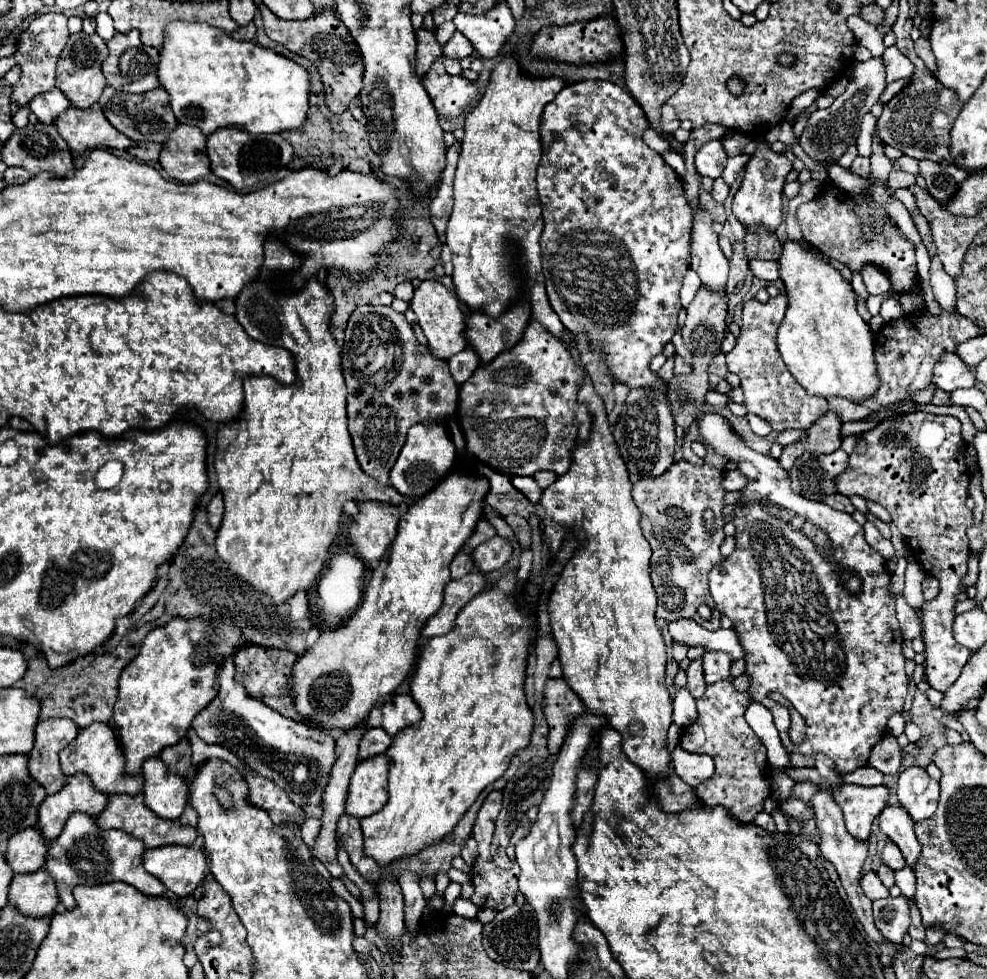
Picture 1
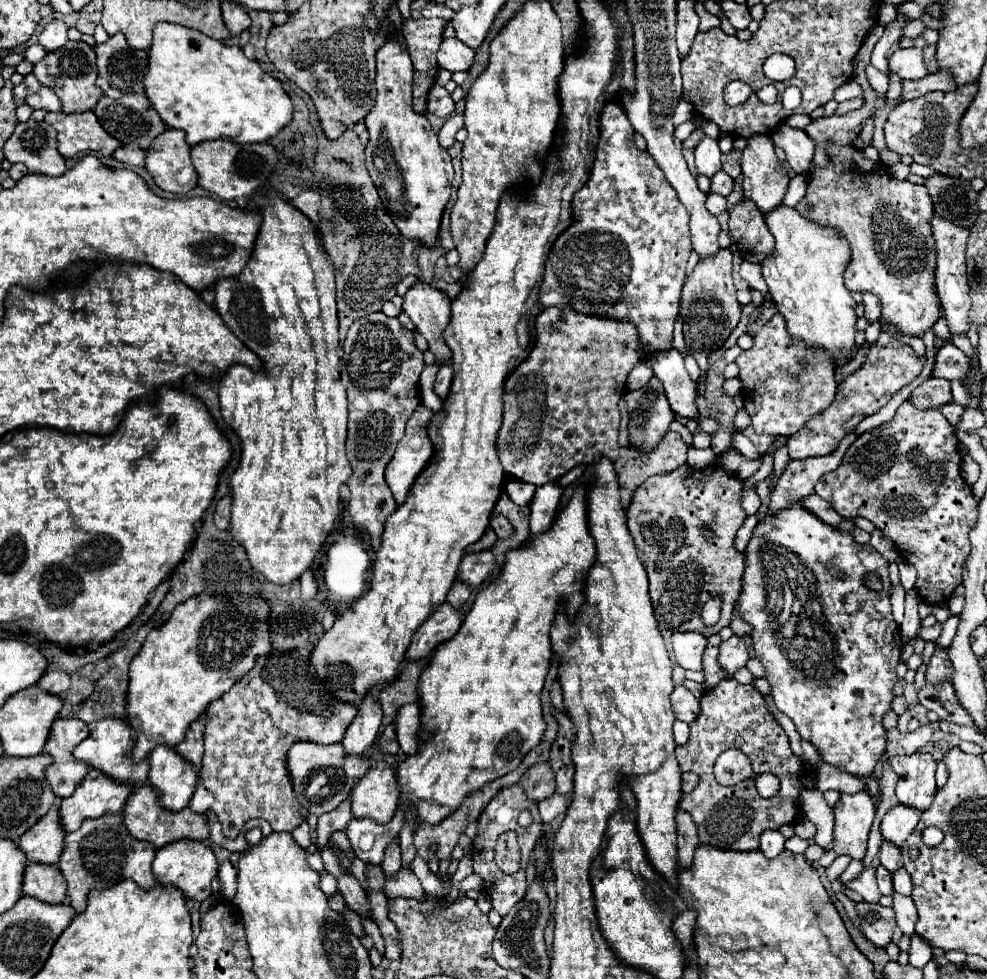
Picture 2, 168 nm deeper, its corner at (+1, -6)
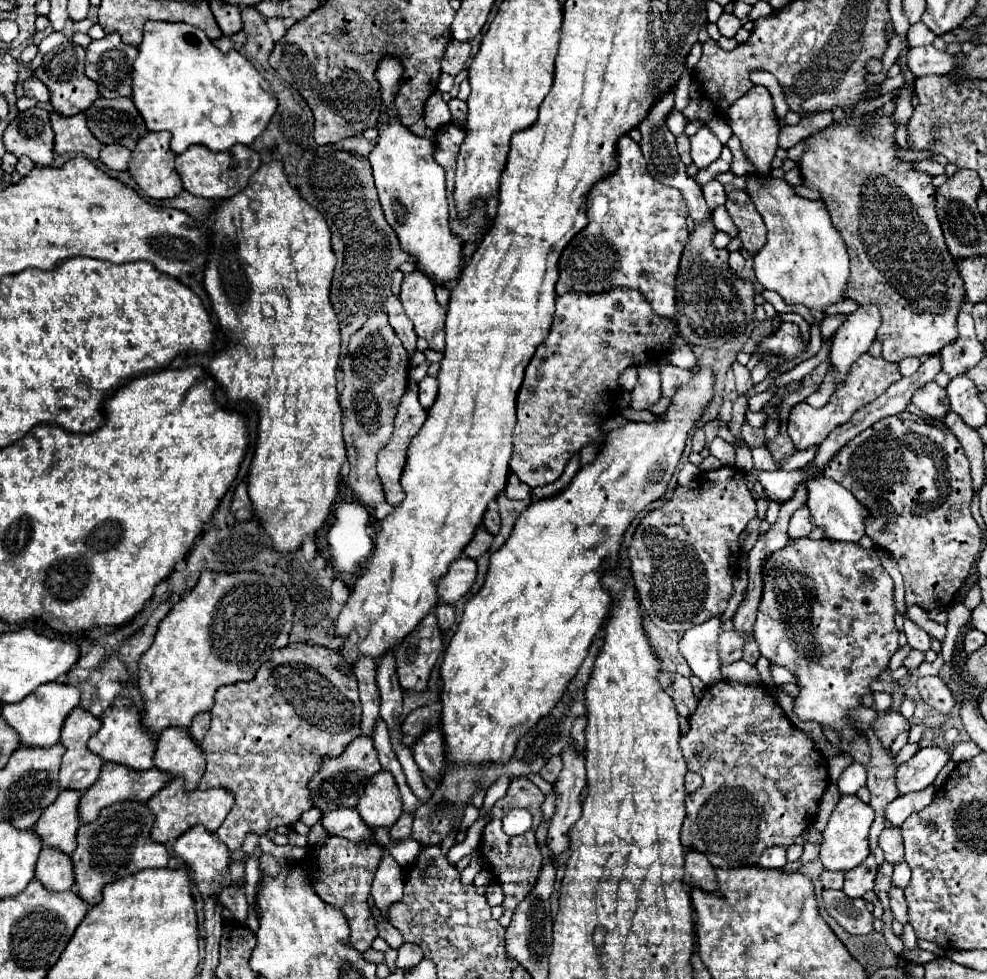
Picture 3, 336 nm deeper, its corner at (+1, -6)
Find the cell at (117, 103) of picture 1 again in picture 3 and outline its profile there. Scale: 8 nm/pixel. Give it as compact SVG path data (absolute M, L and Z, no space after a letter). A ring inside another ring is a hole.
M102 96L84 112L88 130L102 144L122 144L128 150L134 150L136 142L148 134L148 128L142 116L136 112L132 98L114 98L106 100Z

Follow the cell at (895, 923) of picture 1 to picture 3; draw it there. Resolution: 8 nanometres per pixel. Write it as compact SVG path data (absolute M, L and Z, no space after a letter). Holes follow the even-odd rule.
M822 890L824 908L850 934L870 934L874 916L862 898L848 898L844 890Z

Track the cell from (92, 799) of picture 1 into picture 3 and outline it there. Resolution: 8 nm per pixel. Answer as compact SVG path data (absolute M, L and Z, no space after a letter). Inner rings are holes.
M106 762L104 768L102 768L100 778L96 780L96 784L82 794L82 800L80 800L80 818L82 818L82 822L92 822L92 820L98 818L102 808L112 806L112 804L122 802L122 800L140 800L140 802L146 802L158 790L162 790L170 780L172 778L168 778L168 774L160 774L160 770L156 770L156 768L150 768L150 770L144 772L132 770L131 768L126 768L126 766L114 764L114 762Z

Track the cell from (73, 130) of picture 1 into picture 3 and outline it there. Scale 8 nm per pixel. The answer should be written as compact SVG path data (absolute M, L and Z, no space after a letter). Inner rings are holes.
M52 112L50 122L54 130L54 152L56 154L78 152L86 156L88 160L98 160L98 152L104 144L90 134L84 114L64 118Z

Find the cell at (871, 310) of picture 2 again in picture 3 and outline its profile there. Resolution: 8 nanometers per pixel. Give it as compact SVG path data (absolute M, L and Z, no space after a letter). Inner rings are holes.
M864 306L848 314L846 322L836 330L830 350L832 366L836 370L836 386L844 382L844 374L848 374L852 362L856 362L860 354L868 352L878 326L880 312L876 306Z

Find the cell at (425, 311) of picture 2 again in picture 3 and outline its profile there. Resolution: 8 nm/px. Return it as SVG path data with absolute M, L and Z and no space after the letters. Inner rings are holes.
M414 270L404 276L400 302L406 310L406 316L414 324L414 330L420 338L428 340L430 350L444 350L444 308L436 302L434 284L428 278Z

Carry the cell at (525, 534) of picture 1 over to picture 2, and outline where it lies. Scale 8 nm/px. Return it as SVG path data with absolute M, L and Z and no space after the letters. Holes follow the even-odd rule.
M504 516L492 518L492 520L490 520L490 526L494 528L494 532L496 532L496 536L498 536L500 540L512 536L512 524L510 524L508 518L504 518Z

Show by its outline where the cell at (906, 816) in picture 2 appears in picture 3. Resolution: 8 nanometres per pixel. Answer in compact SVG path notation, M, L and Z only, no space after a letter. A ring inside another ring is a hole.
M928 786L922 792L912 792L912 794L898 796L886 808L886 822L890 826L900 826L912 812L926 808L932 802L934 794L936 794L936 788L934 786Z

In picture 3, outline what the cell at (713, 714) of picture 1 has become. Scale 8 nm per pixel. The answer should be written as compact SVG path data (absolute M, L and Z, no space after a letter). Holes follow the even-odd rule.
M728 680L710 686L690 716L690 730L680 738L680 748L688 770L704 778L704 784L686 796L682 844L688 850L702 852L714 868L756 866L766 848L790 846L806 826L814 824L822 794L828 786L826 758L820 756L820 752L816 754L814 742L788 722L762 686Z

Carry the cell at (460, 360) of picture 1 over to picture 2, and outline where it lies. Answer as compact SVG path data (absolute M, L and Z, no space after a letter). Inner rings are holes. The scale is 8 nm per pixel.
M442 364L440 366L440 372L436 376L436 384L434 384L434 390L440 398L446 398L446 394L450 392L450 386L452 386L452 378L454 378L454 370L452 370L452 364Z

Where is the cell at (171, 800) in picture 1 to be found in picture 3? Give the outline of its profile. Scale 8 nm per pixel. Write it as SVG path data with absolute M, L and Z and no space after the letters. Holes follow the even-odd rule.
M166 728L158 736L154 766L186 780L186 790L194 790L204 774L206 758L200 744L184 728Z

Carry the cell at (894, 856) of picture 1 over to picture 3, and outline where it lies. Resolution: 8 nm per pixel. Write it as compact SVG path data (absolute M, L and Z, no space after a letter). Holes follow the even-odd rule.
M894 826L884 828L882 834L880 834L880 848L882 848L882 852L884 852L884 858L886 858L890 864L902 862L902 860L904 860L904 848L902 848L900 828L894 828Z

